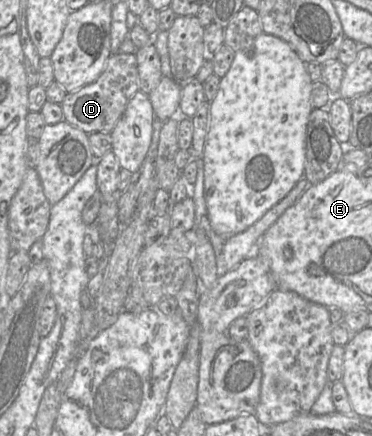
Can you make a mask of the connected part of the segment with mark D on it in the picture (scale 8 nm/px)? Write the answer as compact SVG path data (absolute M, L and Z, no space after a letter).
M113 53L96 81L67 93L61 106L63 120L90 134L111 133L125 112L129 100L139 91L139 74L135 53Z

